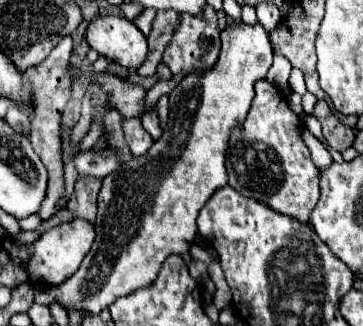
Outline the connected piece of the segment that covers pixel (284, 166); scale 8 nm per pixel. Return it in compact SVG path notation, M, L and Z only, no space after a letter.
M258 80L254 84L254 100L246 120L230 132L226 172L228 184L242 196L256 198L276 212L308 222L310 212L320 198L320 170L314 166L300 134L300 120L290 110L286 96L268 80Z

